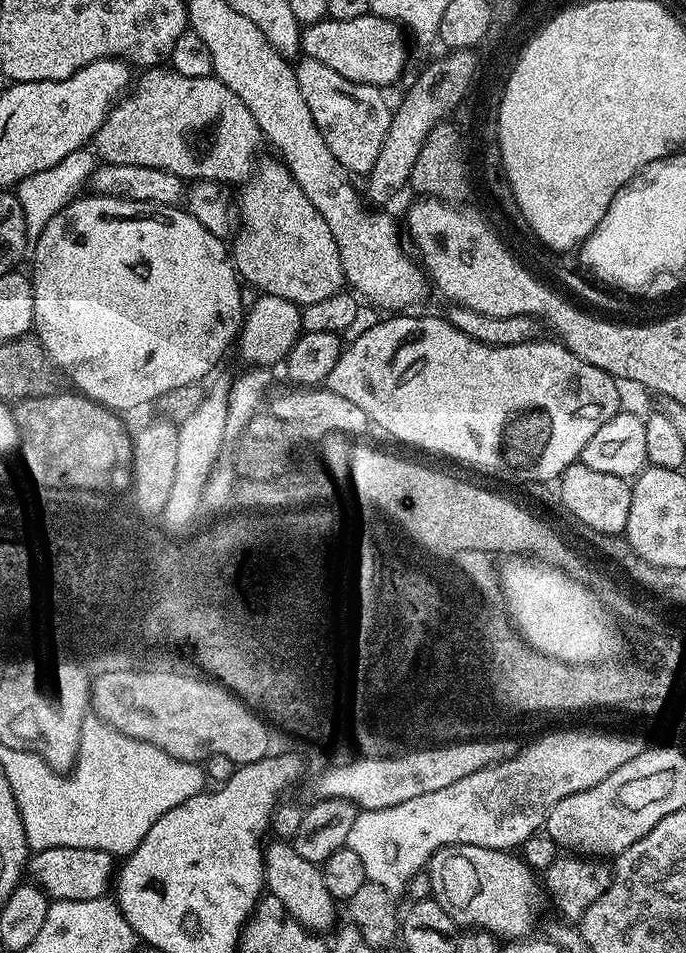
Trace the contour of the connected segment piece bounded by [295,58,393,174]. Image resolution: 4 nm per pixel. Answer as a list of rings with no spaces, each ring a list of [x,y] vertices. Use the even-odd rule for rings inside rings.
[[[301,59],[295,65],[295,70],[298,90],[302,90],[302,98],[306,98],[310,114],[314,114],[314,126],[318,126],[326,146],[330,146],[330,154],[334,154],[334,158],[338,158],[338,162],[347,168],[349,173],[367,174],[374,166],[374,162],[378,162],[378,150],[382,150],[382,142],[386,142],[386,134],[390,130],[393,109],[390,104],[388,108],[385,93],[372,84],[350,82],[350,78],[342,78],[342,74],[330,70],[330,66],[322,66],[317,60]]]

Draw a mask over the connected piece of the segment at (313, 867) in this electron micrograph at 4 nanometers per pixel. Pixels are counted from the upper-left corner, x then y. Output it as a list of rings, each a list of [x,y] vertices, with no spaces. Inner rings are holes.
[[[276,838],[271,842],[272,845],[264,848],[265,889],[286,906],[289,914],[303,928],[317,934],[327,933],[327,928],[336,920],[338,904],[333,900],[330,890],[326,890],[321,865],[306,862],[306,858],[301,858],[298,850],[294,850],[294,846],[289,841]]]

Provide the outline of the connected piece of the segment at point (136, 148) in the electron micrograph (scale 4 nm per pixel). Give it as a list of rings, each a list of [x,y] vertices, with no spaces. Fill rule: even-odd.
[[[152,66],[141,71],[134,87],[115,106],[108,111],[108,117],[102,122],[94,137],[94,151],[103,163],[125,164],[126,166],[154,166],[158,170],[166,170],[175,176],[184,177],[185,181],[214,180],[221,186],[239,185],[248,179],[257,167],[256,151],[262,144],[260,127],[254,122],[254,114],[246,110],[246,102],[234,94],[215,76],[202,78],[186,78],[186,74],[178,74],[170,66]],[[220,120],[212,141],[205,152],[200,152],[196,144],[192,144],[191,136],[203,128],[212,128]]]

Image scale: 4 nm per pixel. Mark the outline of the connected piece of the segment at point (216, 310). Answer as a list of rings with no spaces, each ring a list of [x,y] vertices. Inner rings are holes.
[[[84,194],[64,207],[42,230],[34,246],[36,261],[32,264],[30,279],[34,290],[34,325],[35,339],[48,352],[56,367],[64,373],[69,381],[76,383],[77,393],[103,404],[111,410],[136,408],[139,404],[151,405],[162,394],[178,386],[195,384],[203,381],[219,361],[228,352],[228,347],[237,343],[240,329],[244,326],[246,302],[240,297],[242,281],[236,271],[236,265],[230,255],[230,248],[221,237],[210,234],[198,218],[191,216],[183,207],[165,208],[162,204],[130,202],[109,196]]]

